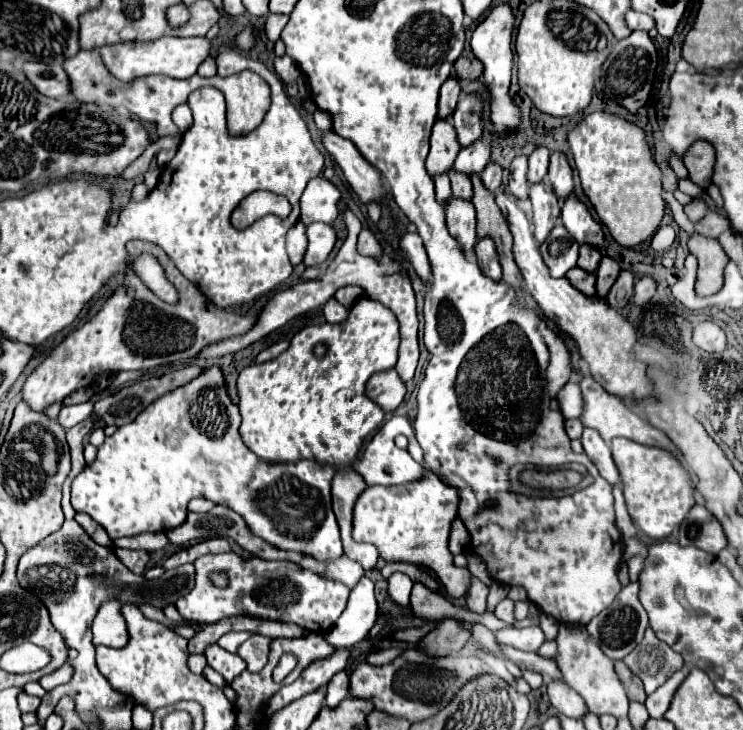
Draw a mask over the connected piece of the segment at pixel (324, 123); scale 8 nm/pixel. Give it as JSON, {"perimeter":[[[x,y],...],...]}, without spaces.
{"perimeter":[[[316,110],[314,112],[314,122],[318,126],[318,130],[326,132],[326,130],[332,130],[332,118],[328,112],[322,112],[322,110]]]}

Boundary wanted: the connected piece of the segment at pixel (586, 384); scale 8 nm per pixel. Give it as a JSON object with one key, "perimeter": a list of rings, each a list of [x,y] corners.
{"perimeter":[[[582,374],[582,378],[580,378],[578,384],[580,384],[580,390],[582,390],[582,402],[584,402],[584,410],[580,414],[580,420],[584,422],[584,426],[590,426],[590,428],[598,430],[604,442],[610,442],[612,438],[622,436],[622,438],[628,438],[632,442],[644,444],[644,446],[656,446],[656,448],[668,450],[672,456],[680,458],[680,462],[682,462],[682,454],[674,448],[672,440],[662,430],[652,428],[646,418],[642,418],[640,414],[636,414],[636,410],[632,410],[628,404],[624,404],[614,394],[606,392],[590,374]]]}

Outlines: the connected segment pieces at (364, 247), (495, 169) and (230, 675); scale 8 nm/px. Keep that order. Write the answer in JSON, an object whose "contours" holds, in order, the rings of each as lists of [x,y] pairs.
{"contours":[[[[362,230],[360,236],[358,236],[358,252],[364,254],[364,256],[372,256],[376,260],[382,258],[382,250],[380,250],[380,244],[378,240],[374,238],[374,234],[370,230]]],[[[490,162],[490,164],[484,168],[484,172],[480,174],[480,178],[482,178],[482,184],[484,184],[490,192],[494,192],[494,190],[500,186],[500,180],[502,180],[502,168],[500,168],[498,164]]],[[[218,644],[208,646],[206,658],[208,658],[208,666],[214,668],[216,672],[220,672],[226,678],[226,682],[232,682],[238,674],[242,674],[246,670],[246,662],[238,654],[230,654],[230,652],[222,650]]]]}

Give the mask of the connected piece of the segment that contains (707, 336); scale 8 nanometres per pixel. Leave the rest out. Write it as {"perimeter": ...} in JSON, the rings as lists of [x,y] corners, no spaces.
{"perimeter":[[[700,322],[694,326],[694,344],[706,352],[722,352],[726,348],[726,334],[714,322]]]}

